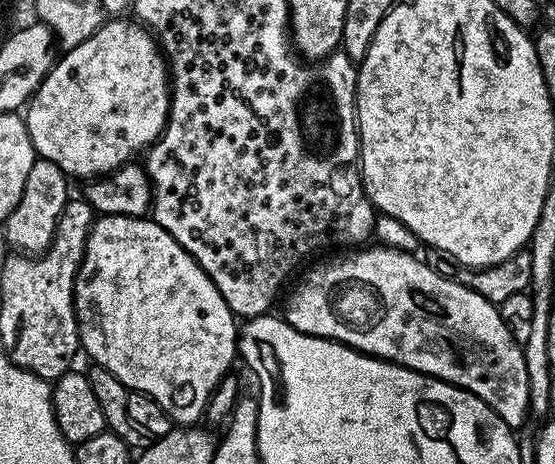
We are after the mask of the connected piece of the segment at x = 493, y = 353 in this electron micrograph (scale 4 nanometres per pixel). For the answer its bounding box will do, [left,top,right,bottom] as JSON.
[285,244,529,428]

